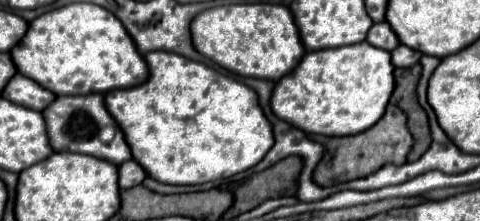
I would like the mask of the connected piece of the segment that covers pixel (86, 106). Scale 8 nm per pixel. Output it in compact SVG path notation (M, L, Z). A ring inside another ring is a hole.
M87 94L87 96L57 96L57 100L45 108L45 122L49 128L49 140L53 144L55 152L79 152L79 154L89 154L95 158L103 158L111 164L123 164L127 162L131 156L129 146L125 142L125 136L121 132L121 128L117 126L117 122L113 120L113 116L109 114L109 110L105 108L105 100L101 94ZM113 124L115 126L115 134L109 142L101 140L101 130L105 126Z

